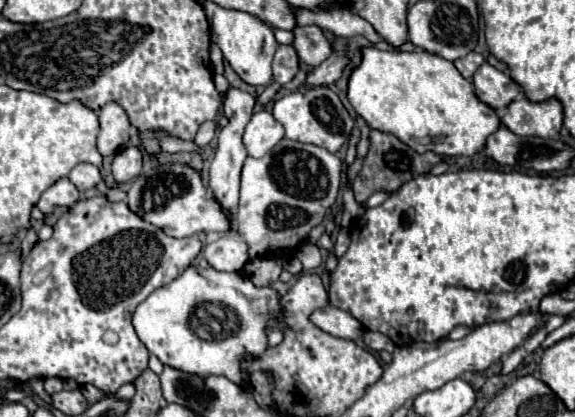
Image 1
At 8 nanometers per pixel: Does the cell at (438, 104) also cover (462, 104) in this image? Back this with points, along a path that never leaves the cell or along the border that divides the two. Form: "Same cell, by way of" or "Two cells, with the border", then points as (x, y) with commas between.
Same cell, by way of (450, 103)

